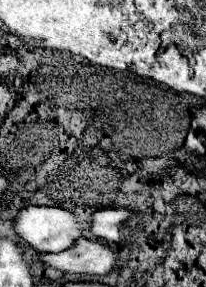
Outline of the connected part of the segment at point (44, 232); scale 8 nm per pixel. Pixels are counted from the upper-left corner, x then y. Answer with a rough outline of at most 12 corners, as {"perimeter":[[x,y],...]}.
{"perimeter":[[24,207],[16,231],[40,253],[82,237],[62,207]]}

